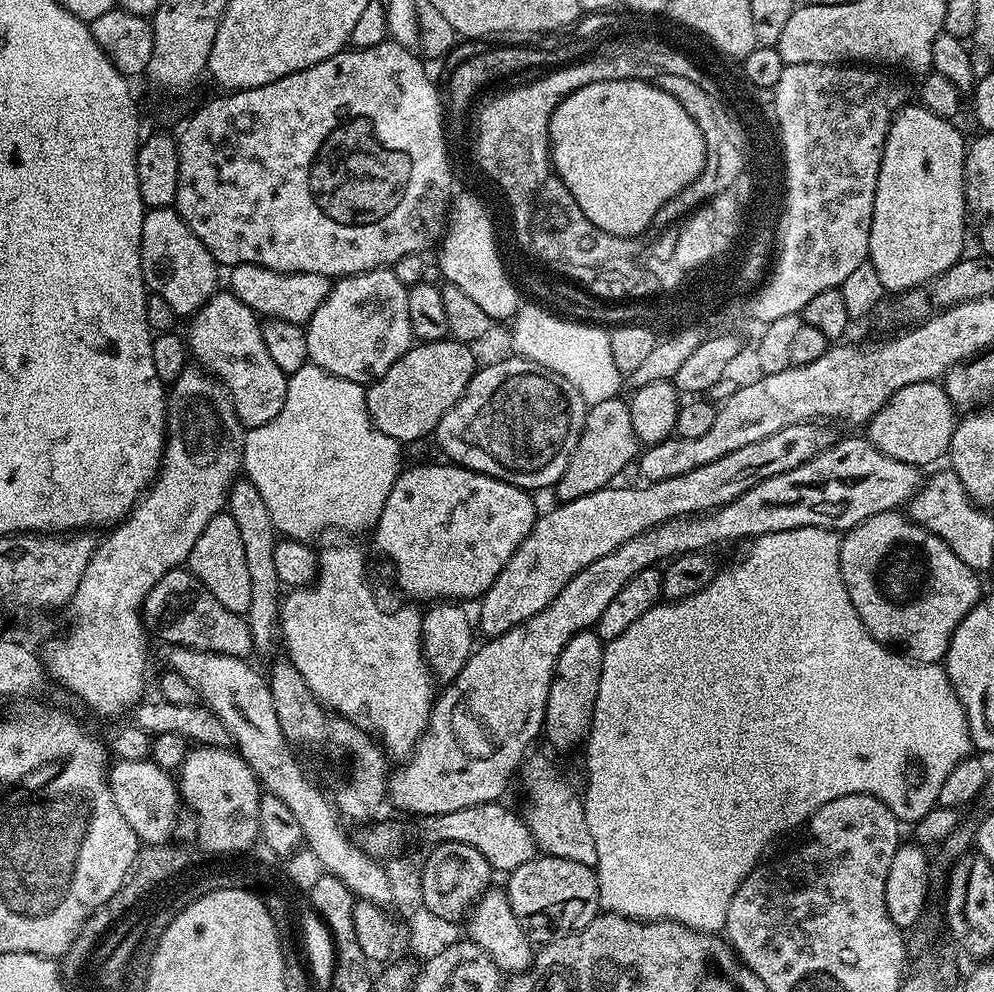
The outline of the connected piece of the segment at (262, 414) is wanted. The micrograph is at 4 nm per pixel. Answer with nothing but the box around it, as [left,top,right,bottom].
[186,290,288,429]

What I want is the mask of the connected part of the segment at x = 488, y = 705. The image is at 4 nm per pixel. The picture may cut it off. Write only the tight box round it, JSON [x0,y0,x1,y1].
[386,436,922,818]

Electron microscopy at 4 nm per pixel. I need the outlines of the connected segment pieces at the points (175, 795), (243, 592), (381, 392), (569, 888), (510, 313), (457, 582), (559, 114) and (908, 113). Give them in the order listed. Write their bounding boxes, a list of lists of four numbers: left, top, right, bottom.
[[108,758,182,845],[187,511,250,614],[367,338,478,442],[506,854,601,946],[438,190,522,322],[371,462,538,602],[548,80,708,238],[868,106,966,294]]

